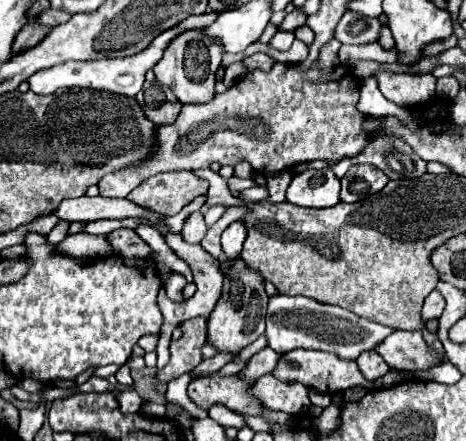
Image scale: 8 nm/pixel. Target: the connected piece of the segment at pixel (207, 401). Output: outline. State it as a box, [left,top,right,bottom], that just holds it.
[189,374,263,416]

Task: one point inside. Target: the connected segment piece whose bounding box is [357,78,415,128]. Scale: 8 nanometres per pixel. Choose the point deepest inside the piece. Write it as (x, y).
(372, 101)

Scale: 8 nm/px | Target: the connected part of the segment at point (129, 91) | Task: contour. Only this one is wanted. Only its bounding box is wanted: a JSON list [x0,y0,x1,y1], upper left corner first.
[29,12,219,98]

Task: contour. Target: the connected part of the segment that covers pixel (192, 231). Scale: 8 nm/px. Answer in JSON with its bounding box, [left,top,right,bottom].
[181,210,207,244]

